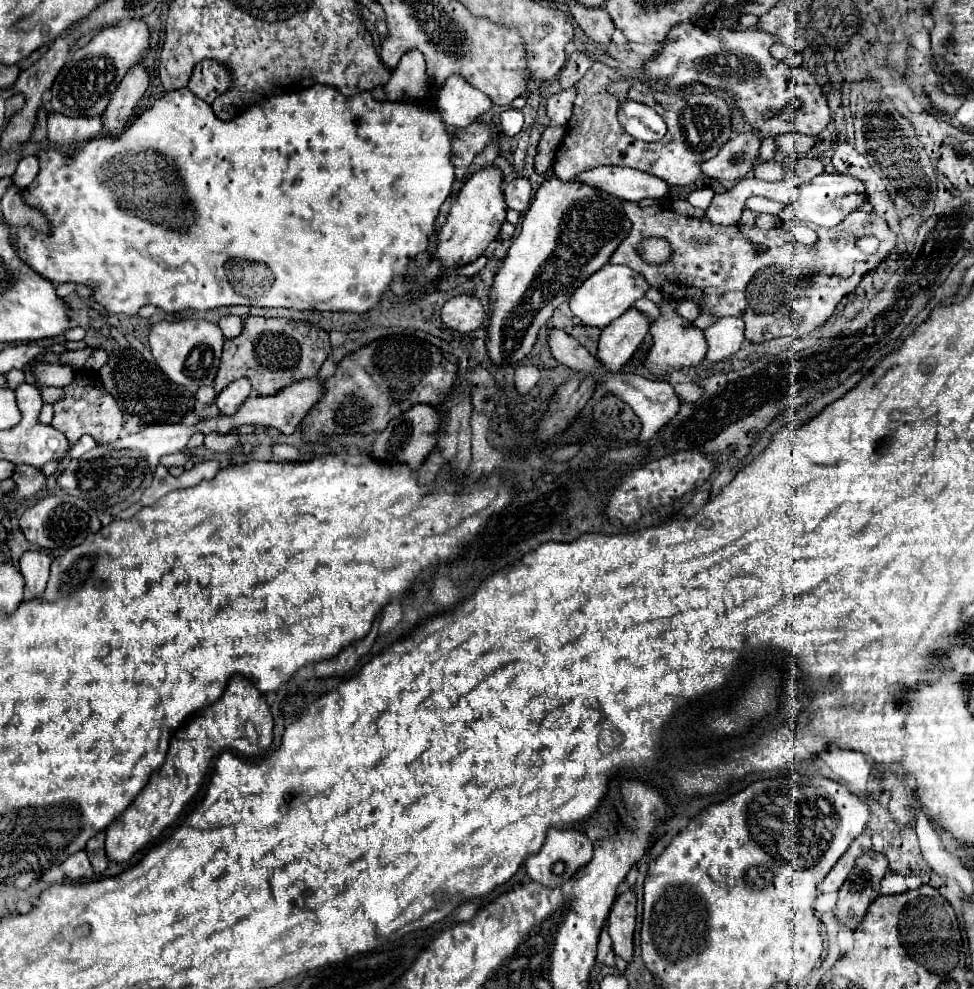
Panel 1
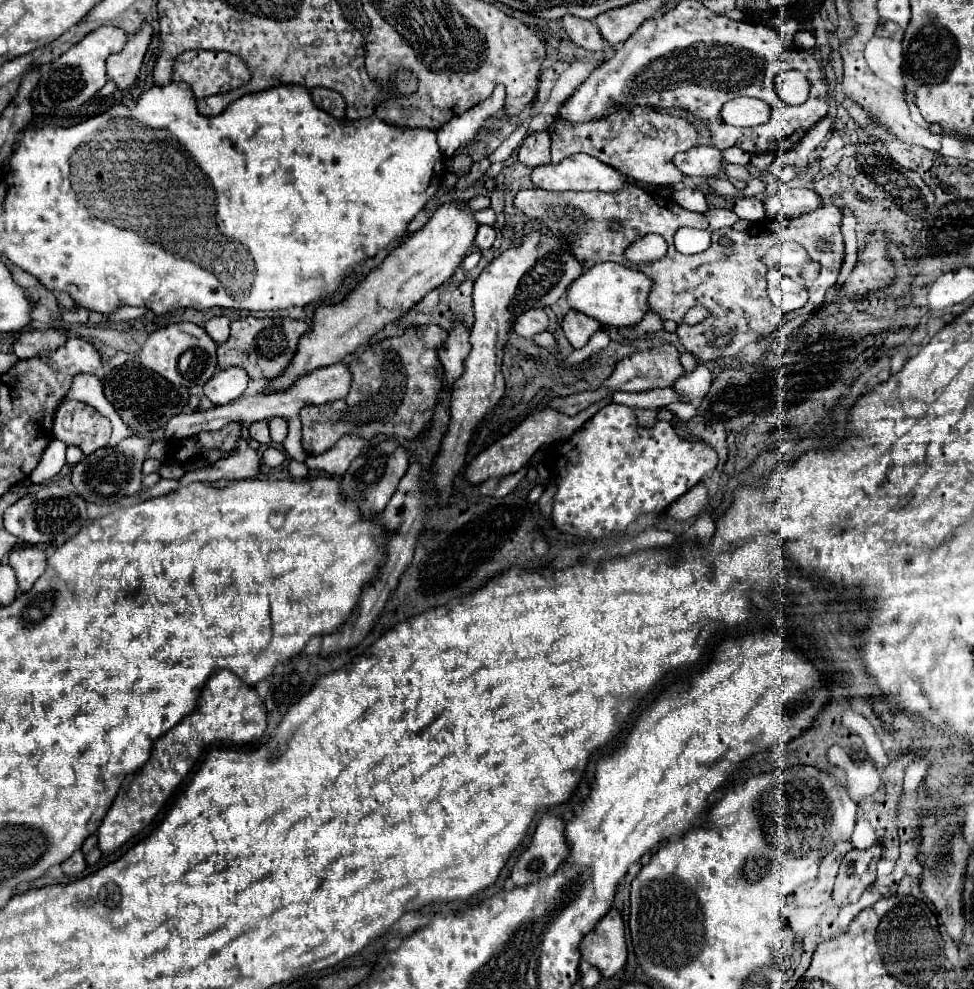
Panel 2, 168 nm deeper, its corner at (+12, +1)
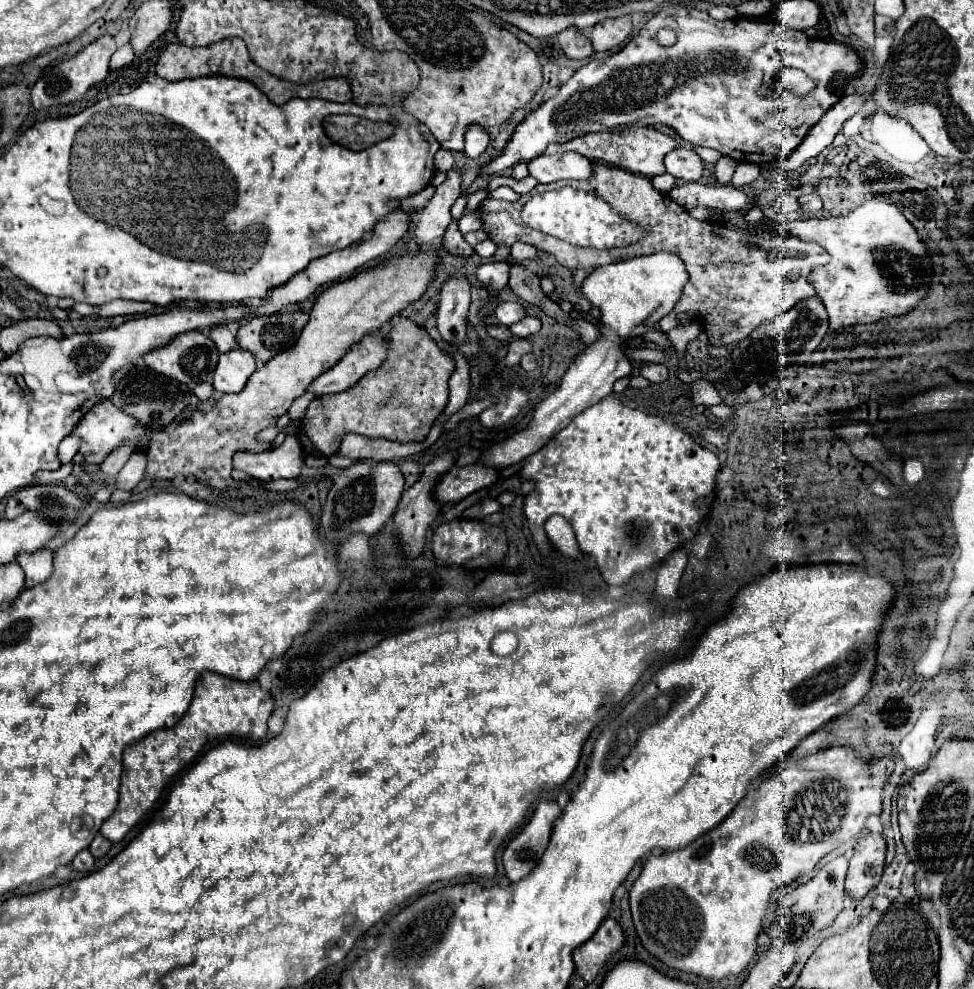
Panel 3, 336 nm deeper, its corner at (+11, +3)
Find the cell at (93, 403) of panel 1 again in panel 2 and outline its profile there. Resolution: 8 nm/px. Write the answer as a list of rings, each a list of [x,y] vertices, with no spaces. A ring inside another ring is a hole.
[[[64,401],[54,415],[54,437],[66,445],[76,445],[84,455],[108,445],[112,423],[94,407],[80,401]]]

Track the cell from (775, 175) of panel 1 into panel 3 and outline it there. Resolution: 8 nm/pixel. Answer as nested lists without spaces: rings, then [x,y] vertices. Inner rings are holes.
[[[721,157],[715,165],[715,175],[717,175],[717,181],[719,183],[729,183],[733,173],[735,173],[735,167],[737,167],[737,161],[731,159],[731,157]]]

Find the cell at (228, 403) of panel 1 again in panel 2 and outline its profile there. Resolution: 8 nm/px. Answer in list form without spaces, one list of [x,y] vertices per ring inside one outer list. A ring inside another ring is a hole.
[[[242,367],[218,369],[218,373],[204,385],[204,395],[214,405],[226,405],[234,399],[240,399],[248,385],[248,373]]]

